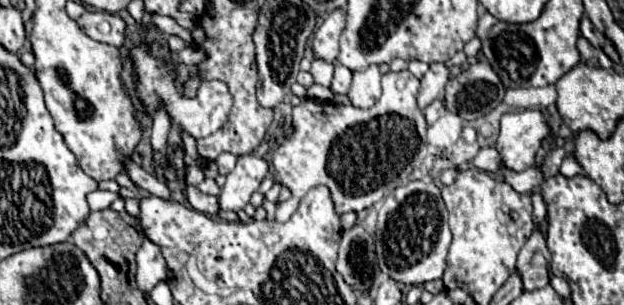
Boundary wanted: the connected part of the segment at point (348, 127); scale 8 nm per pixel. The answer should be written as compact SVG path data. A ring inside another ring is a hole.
M404 70L382 76L382 96L368 110L354 110L352 104L318 104L304 98L294 108L294 132L282 140L272 160L280 182L292 192L286 202L276 206L276 220L286 222L302 196L318 184L330 188L338 214L370 208L386 192L392 192L398 186L400 172L426 142L426 118L416 104L418 88L420 80Z

